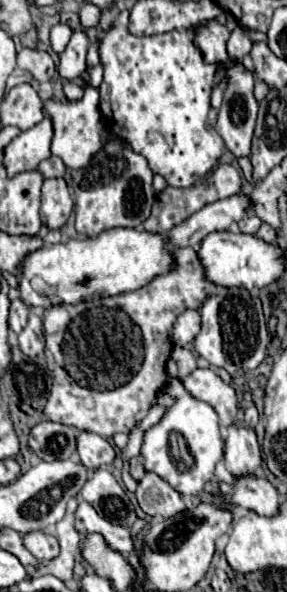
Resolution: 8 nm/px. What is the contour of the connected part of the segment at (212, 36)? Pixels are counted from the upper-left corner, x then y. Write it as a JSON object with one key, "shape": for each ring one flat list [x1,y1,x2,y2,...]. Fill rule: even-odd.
{"shape":[[216,21,196,25,196,45,204,51,204,59,208,59,208,63,228,65,228,55,226,55,228,37,230,31]]}

